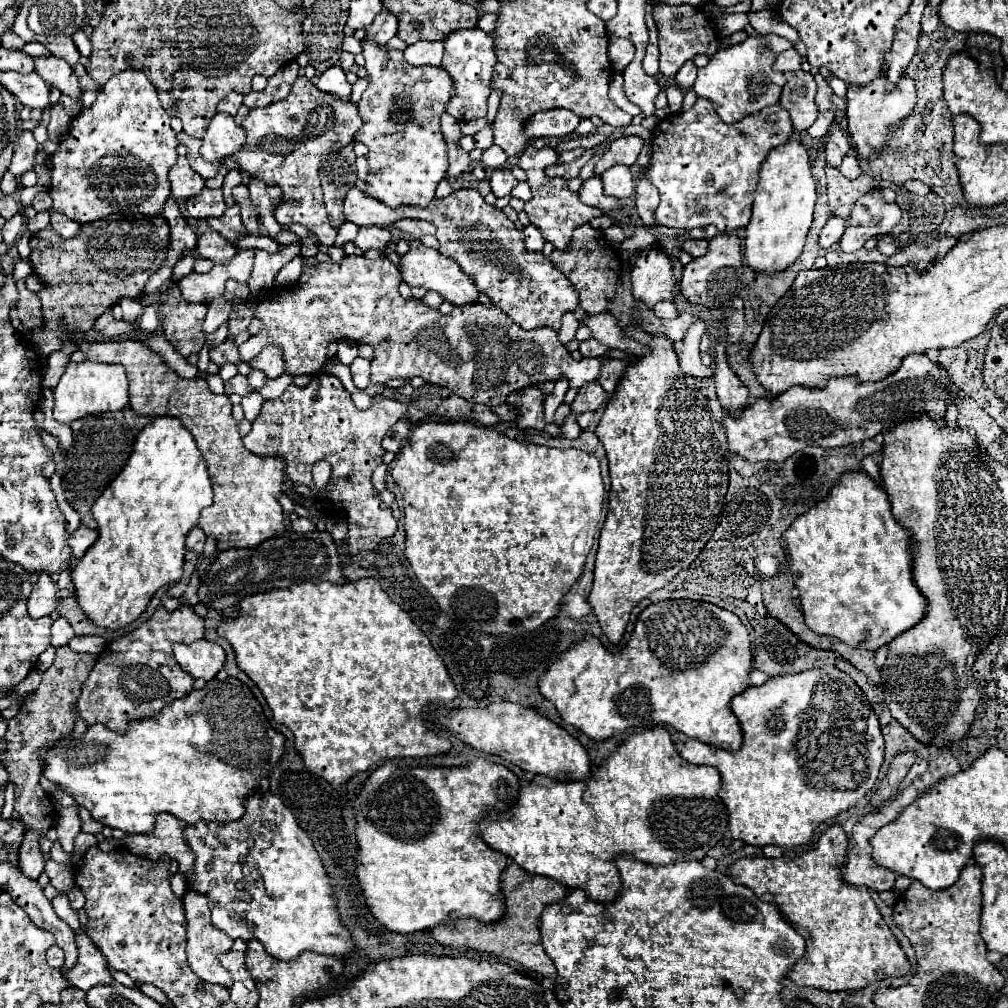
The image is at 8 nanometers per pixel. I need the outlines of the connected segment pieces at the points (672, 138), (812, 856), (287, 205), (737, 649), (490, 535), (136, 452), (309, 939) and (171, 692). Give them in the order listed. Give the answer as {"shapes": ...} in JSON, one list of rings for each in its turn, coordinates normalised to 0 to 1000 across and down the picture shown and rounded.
{"shapes":[[[[691,97],[684,109],[664,113],[662,117],[654,119],[648,129],[646,161],[642,167],[642,177],[652,185],[656,192],[656,202],[650,208],[652,220],[666,226],[697,226],[709,222],[715,232],[739,226],[745,218],[747,192],[751,188],[753,167],[757,159],[767,147],[783,141],[787,133],[789,127],[785,123],[783,111],[775,103],[761,105],[757,111],[741,115],[729,123],[719,123],[713,119],[701,97]]],[[[824,819],[814,827],[809,841],[795,845],[789,851],[743,849],[743,851],[729,853],[721,861],[721,869],[729,877],[741,879],[749,885],[749,889],[753,893],[769,897],[775,903],[775,907],[779,907],[779,911],[787,917],[787,921],[791,921],[791,925],[795,929],[799,929],[799,946],[781,966],[781,970],[793,978],[816,980],[820,984],[852,982],[868,972],[902,966],[904,956],[902,956],[900,948],[896,946],[890,931],[882,925],[880,917],[876,915],[868,895],[862,889],[862,883],[858,879],[844,879],[844,877],[836,875],[834,861],[838,857],[838,845],[840,845],[840,827],[836,825],[834,819]]],[[[295,75],[293,83],[289,83],[289,95],[285,95],[285,99],[249,109],[241,121],[241,127],[245,131],[245,141],[231,157],[237,161],[241,171],[267,183],[275,183],[287,196],[273,206],[271,212],[275,220],[285,224],[293,220],[301,222],[320,244],[330,244],[334,228],[328,226],[322,212],[316,185],[316,157],[350,141],[350,133],[358,127],[354,105],[324,91],[316,91],[314,85],[303,75]]],[[[662,595],[650,597],[636,607],[622,641],[614,647],[604,647],[589,631],[570,637],[535,673],[535,687],[549,696],[555,710],[563,718],[590,734],[602,734],[624,722],[664,718],[672,726],[678,726],[684,732],[693,732],[695,736],[715,744],[733,744],[737,730],[723,696],[741,683],[745,655],[747,651],[741,623],[727,607],[703,597]]],[[[423,417],[413,422],[394,450],[392,460],[388,462],[388,472],[400,490],[400,522],[402,522],[402,554],[406,556],[412,571],[420,579],[420,583],[434,595],[436,603],[443,607],[449,615],[463,619],[469,625],[477,625],[483,629],[518,629],[530,626],[543,615],[547,615],[555,607],[555,597],[563,589],[563,585],[572,577],[578,567],[580,554],[588,542],[588,530],[594,518],[594,510],[598,504],[600,482],[596,476],[594,456],[578,446],[553,446],[531,440],[519,440],[513,437],[505,437],[501,431],[491,425],[481,425],[467,421],[463,417],[428,418]]],[[[152,415],[148,419],[148,423],[144,423],[136,437],[134,437],[134,442],[132,442],[132,450],[130,454],[126,456],[124,464],[120,466],[120,470],[108,480],[108,484],[96,494],[96,498],[92,500],[92,512],[98,520],[98,536],[90,542],[90,546],[86,546],[86,550],[82,552],[82,556],[70,565],[70,577],[74,581],[74,593],[76,593],[76,599],[80,603],[80,607],[98,623],[108,623],[108,625],[118,625],[118,623],[124,623],[126,619],[134,617],[138,613],[140,607],[144,607],[146,599],[150,597],[150,593],[154,591],[154,587],[160,583],[160,581],[166,581],[166,579],[172,579],[172,577],[178,577],[180,571],[182,571],[182,552],[184,552],[184,534],[186,534],[186,528],[195,520],[197,516],[197,510],[201,504],[209,502],[211,500],[211,482],[209,482],[209,476],[207,476],[207,470],[205,470],[205,462],[203,462],[203,454],[199,452],[197,444],[193,444],[193,437],[189,433],[189,429],[174,415]]],[[[255,784],[241,798],[243,808],[237,813],[227,813],[225,817],[217,817],[213,813],[197,813],[184,819],[182,823],[184,835],[193,847],[191,869],[186,875],[186,881],[205,889],[209,917],[231,933],[257,933],[263,942],[277,952],[289,952],[301,942],[311,942],[314,946],[326,948],[344,948],[350,940],[350,931],[336,913],[324,865],[309,837],[309,831],[297,821],[293,810],[277,790]]],[[[178,601],[176,607],[154,607],[144,619],[98,649],[94,663],[82,677],[76,696],[80,712],[88,720],[100,716],[114,726],[124,726],[128,716],[148,712],[168,696],[186,690],[188,685],[191,685],[191,673],[176,661],[172,639],[193,637],[197,633],[201,633],[201,613],[197,613],[189,601]]]]}

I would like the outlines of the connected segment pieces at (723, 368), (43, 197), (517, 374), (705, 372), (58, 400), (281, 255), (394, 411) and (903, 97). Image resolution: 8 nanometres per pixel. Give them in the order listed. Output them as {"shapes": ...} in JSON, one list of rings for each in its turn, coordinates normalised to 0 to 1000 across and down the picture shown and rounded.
{"shapes":[[[[715,337],[709,343],[709,385],[711,385],[711,395],[717,403],[717,407],[721,411],[729,411],[733,413],[733,409],[737,405],[741,405],[743,401],[743,387],[733,379],[733,375],[727,371],[727,367],[721,361],[721,353],[719,353],[719,343],[721,339]]],[[[39,190],[37,194],[35,194],[35,198],[33,198],[33,206],[37,208],[37,210],[49,210],[51,208],[51,194],[49,194],[49,190]]],[[[342,254],[338,262],[301,264],[299,276],[287,286],[287,290],[279,290],[273,296],[255,300],[253,315],[259,317],[261,326],[239,341],[239,357],[245,359],[257,351],[261,344],[271,341],[281,349],[283,371],[314,371],[314,367],[322,361],[326,339],[344,335],[354,341],[368,341],[372,345],[374,355],[370,355],[367,365],[367,377],[371,380],[382,381],[388,375],[418,373],[428,381],[443,383],[447,389],[465,399],[481,403],[495,403],[509,387],[539,381],[543,377],[555,377],[557,373],[563,373],[564,383],[568,385],[576,385],[592,377],[600,355],[578,355],[576,359],[568,357],[547,325],[519,327],[493,304],[479,302],[451,304],[447,312],[438,312],[436,308],[422,304],[418,298],[400,298],[394,288],[394,276],[396,268],[384,256],[366,258],[362,254]]],[[[691,315],[689,321],[686,321],[686,325],[678,333],[676,365],[678,365],[678,369],[682,369],[689,375],[705,375],[707,373],[707,367],[703,363],[697,363],[697,359],[693,355],[693,339],[695,339],[697,329],[699,329],[699,319]]],[[[80,359],[80,361],[68,361],[64,371],[61,373],[55,391],[55,405],[53,415],[61,421],[70,421],[78,415],[86,415],[100,409],[116,409],[122,407],[128,401],[126,391],[126,373],[124,367],[116,361],[98,361],[98,359]]],[[[289,240],[289,242],[283,242],[279,244],[277,250],[273,252],[267,252],[267,250],[261,250],[261,248],[253,248],[253,264],[251,264],[251,270],[249,270],[249,276],[247,276],[247,288],[249,288],[249,294],[257,294],[261,288],[267,288],[271,286],[271,278],[275,274],[275,270],[287,260],[291,258],[293,254],[297,254],[299,250],[299,240]]],[[[322,371],[322,373],[313,375],[311,381],[307,381],[305,385],[295,385],[293,381],[289,381],[279,391],[279,395],[263,397],[259,411],[251,419],[251,427],[241,435],[241,440],[247,448],[253,448],[253,450],[277,450],[277,452],[281,450],[285,456],[287,476],[293,480],[305,480],[307,484],[311,482],[311,474],[309,474],[311,460],[318,454],[328,456],[330,470],[328,470],[328,480],[324,484],[324,500],[320,500],[320,506],[324,510],[338,510],[344,516],[346,526],[342,532],[342,548],[346,552],[352,552],[356,548],[370,546],[378,536],[388,534],[394,526],[394,516],[390,514],[388,504],[376,496],[376,488],[368,480],[368,468],[378,460],[378,454],[382,450],[378,442],[380,433],[394,417],[402,413],[402,407],[404,407],[404,401],[388,397],[388,395],[380,395],[376,391],[370,395],[370,401],[364,407],[356,407],[352,405],[338,377],[334,373]]],[[[874,73],[860,85],[844,83],[840,87],[840,127],[842,127],[842,133],[846,137],[846,143],[852,155],[856,155],[858,159],[868,157],[870,151],[876,147],[886,125],[894,117],[902,115],[906,105],[908,105],[908,81],[902,75],[894,75],[894,79],[890,81],[886,89],[880,89],[878,73]]]]}

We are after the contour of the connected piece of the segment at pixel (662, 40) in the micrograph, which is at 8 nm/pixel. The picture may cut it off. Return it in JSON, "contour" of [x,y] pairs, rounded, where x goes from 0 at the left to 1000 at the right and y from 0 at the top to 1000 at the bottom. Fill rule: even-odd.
{"contour":[[[652,4],[648,8],[648,16],[654,28],[654,50],[656,50],[656,73],[670,75],[670,71],[688,56],[699,54],[707,56],[714,47],[714,39],[709,30],[705,30],[704,20],[693,12],[693,8],[688,6],[662,6]],[[686,29],[686,30],[684,30]]]}

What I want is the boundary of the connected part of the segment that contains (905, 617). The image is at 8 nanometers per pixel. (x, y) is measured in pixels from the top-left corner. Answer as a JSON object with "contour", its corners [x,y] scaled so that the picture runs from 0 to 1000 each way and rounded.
{"contour":[[[840,468],[840,472],[836,472],[836,476],[832,476],[832,480],[828,480],[828,484],[824,484],[820,496],[814,496],[809,504],[803,504],[799,510],[791,512],[785,520],[785,524],[781,524],[781,528],[777,528],[775,534],[775,542],[781,546],[781,562],[783,567],[787,569],[787,577],[789,583],[793,585],[793,597],[795,597],[795,607],[799,613],[801,623],[805,623],[809,629],[814,631],[826,631],[838,639],[850,641],[850,643],[860,643],[860,645],[870,645],[876,639],[882,639],[888,631],[896,629],[898,625],[906,623],[920,607],[920,595],[918,591],[910,585],[910,581],[906,579],[906,567],[904,567],[904,534],[902,534],[902,526],[892,522],[892,518],[886,514],[884,510],[884,498],[880,488],[860,470],[860,468]]]}

